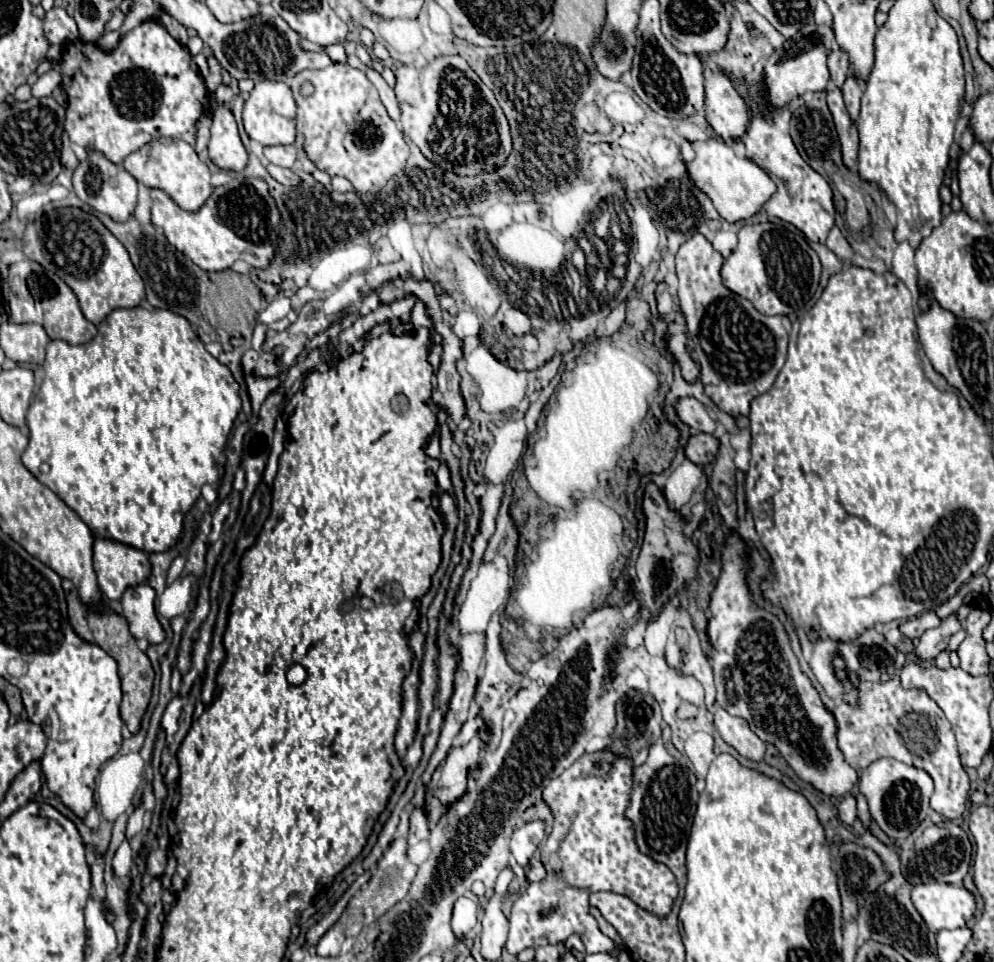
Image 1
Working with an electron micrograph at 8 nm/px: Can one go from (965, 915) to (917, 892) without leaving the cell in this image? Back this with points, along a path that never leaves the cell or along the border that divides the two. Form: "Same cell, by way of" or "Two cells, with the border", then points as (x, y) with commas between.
Same cell, by way of (966, 913), (955, 900)

